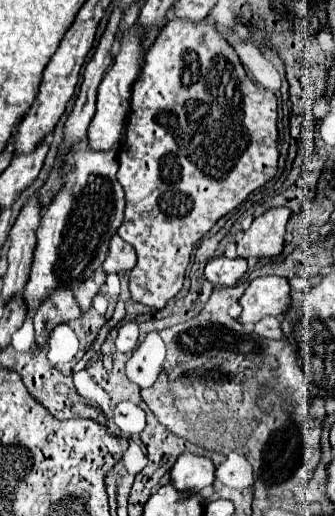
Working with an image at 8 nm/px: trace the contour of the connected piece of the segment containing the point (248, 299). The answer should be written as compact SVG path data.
M256 277L240 297L242 313L236 321L254 325L266 315L280 315L290 305L290 285L284 277Z

